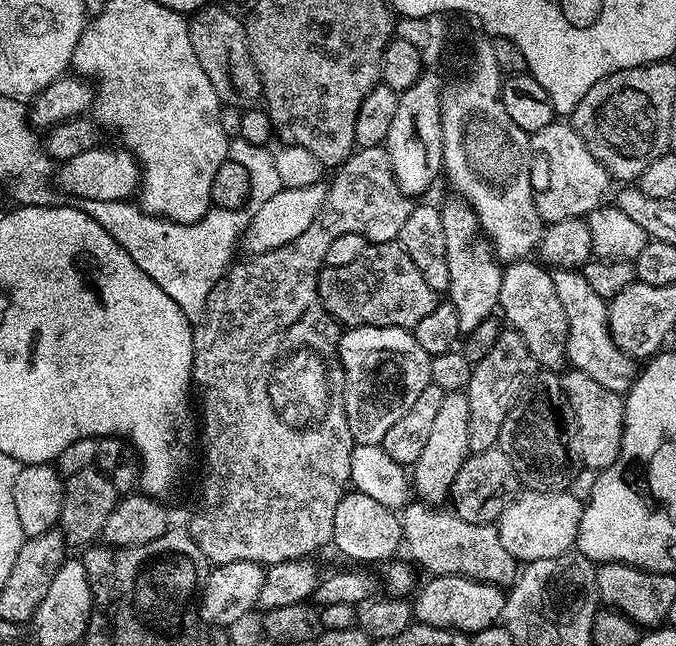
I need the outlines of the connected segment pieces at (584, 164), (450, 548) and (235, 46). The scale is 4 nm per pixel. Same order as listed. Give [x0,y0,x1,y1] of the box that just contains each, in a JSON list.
[[530,122,610,225],[400,502,518,585],[188,2,262,110]]

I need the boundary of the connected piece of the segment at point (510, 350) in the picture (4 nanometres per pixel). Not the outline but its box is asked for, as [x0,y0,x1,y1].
[466,330,537,453]

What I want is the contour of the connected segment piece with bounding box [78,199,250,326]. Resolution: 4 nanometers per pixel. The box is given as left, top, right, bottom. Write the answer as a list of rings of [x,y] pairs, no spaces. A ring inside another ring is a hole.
[[[131,199],[114,202],[81,200],[78,206],[83,212],[90,214],[90,218],[94,218],[94,222],[98,222],[98,226],[102,226],[102,230],[106,230],[106,234],[110,234],[110,238],[114,238],[114,242],[118,242],[118,246],[122,246],[122,250],[130,254],[130,258],[134,258],[138,270],[143,270],[146,278],[154,278],[154,282],[162,286],[163,292],[170,294],[170,298],[178,302],[178,310],[186,314],[189,324],[193,326],[199,324],[204,317],[210,290],[223,278],[233,263],[232,251],[241,243],[250,219],[249,213],[239,208],[213,206],[198,222],[183,224],[167,220],[164,216],[151,216],[149,212],[142,211],[139,205]]]

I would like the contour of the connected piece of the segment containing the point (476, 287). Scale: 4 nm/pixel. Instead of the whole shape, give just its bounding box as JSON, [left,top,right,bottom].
[440,199,504,334]

